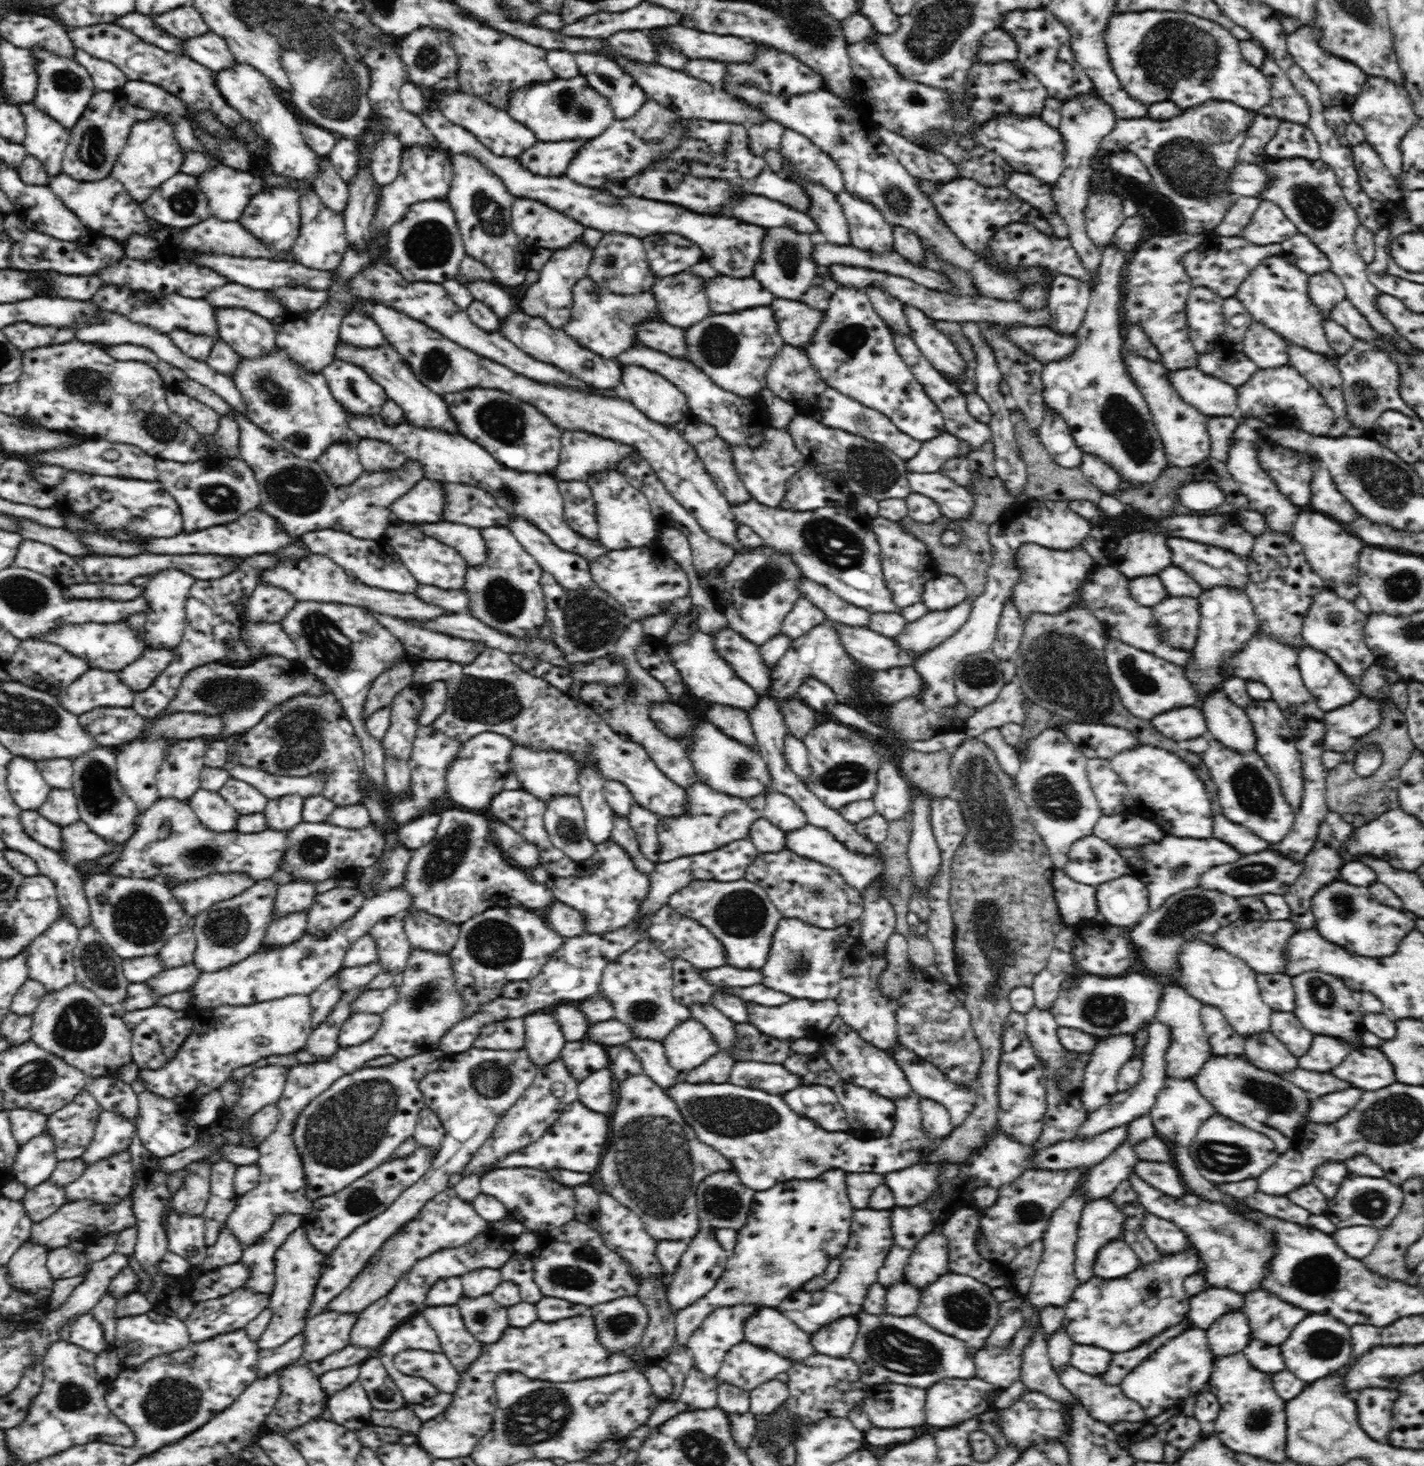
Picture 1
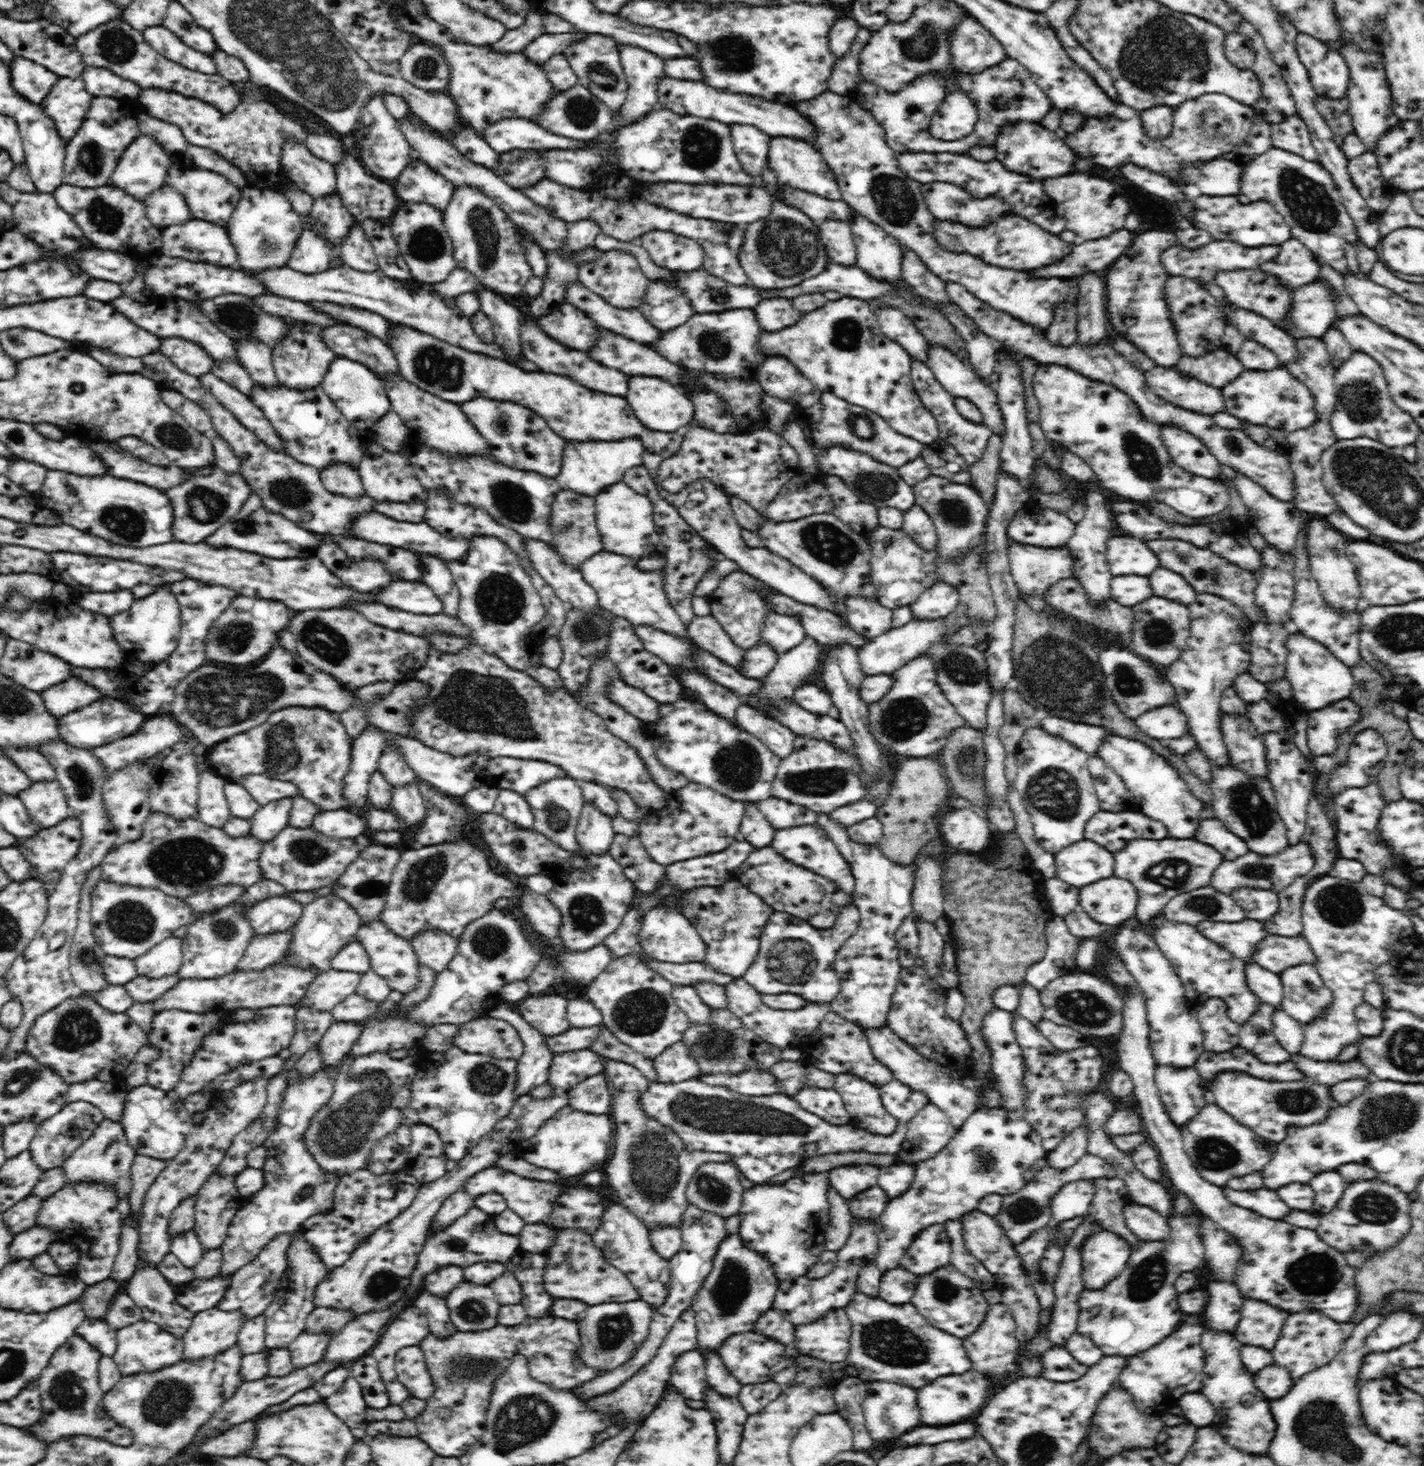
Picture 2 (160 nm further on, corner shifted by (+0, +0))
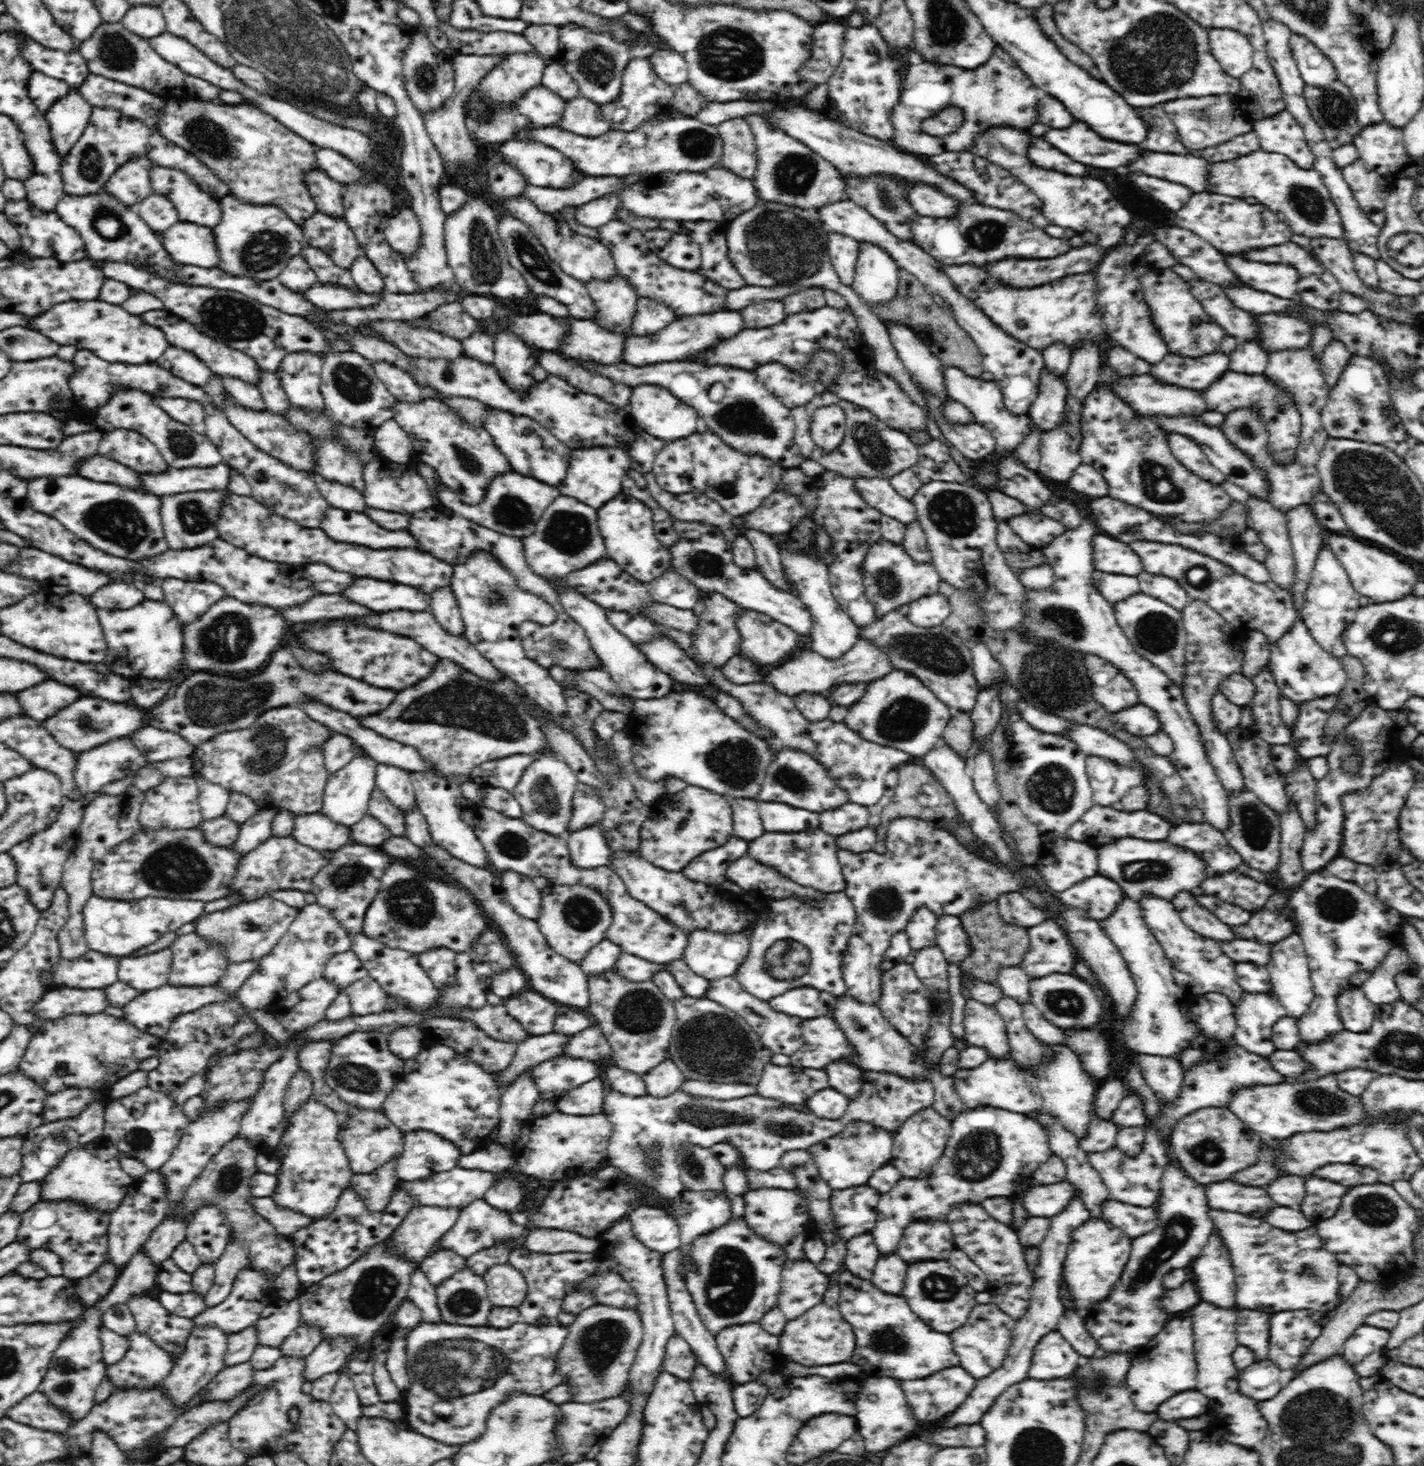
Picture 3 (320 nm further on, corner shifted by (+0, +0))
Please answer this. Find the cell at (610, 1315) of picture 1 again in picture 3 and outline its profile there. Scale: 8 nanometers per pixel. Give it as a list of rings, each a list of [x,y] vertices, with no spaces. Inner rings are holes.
[[[596,1303],[579,1312],[569,1326],[569,1335],[563,1347],[555,1354],[555,1369],[565,1378],[565,1384],[575,1388],[571,1402],[591,1404],[620,1396],[629,1386],[629,1370],[635,1361],[642,1337],[643,1326],[635,1308],[614,1308]]]

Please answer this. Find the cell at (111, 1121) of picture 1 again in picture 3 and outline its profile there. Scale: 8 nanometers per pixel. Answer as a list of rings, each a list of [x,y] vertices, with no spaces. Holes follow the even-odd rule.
[[[106,1137],[73,1147],[52,1172],[43,1178],[42,1201],[74,1201],[86,1209],[112,1212],[125,1200],[134,1178],[126,1173],[118,1158],[123,1154]]]

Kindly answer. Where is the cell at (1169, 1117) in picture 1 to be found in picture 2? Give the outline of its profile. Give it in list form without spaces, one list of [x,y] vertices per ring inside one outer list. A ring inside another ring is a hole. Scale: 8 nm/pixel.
[[[1157,1064],[1154,1076],[1162,1105],[1178,1128],[1186,1126],[1210,1101],[1194,1067],[1176,1068]]]

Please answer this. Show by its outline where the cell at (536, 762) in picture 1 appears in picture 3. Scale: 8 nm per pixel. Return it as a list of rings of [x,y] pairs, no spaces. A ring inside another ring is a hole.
[[[517,754],[491,760],[474,767],[470,779],[481,788],[504,788],[511,792],[520,782],[524,769],[530,766],[534,759],[536,754]]]

